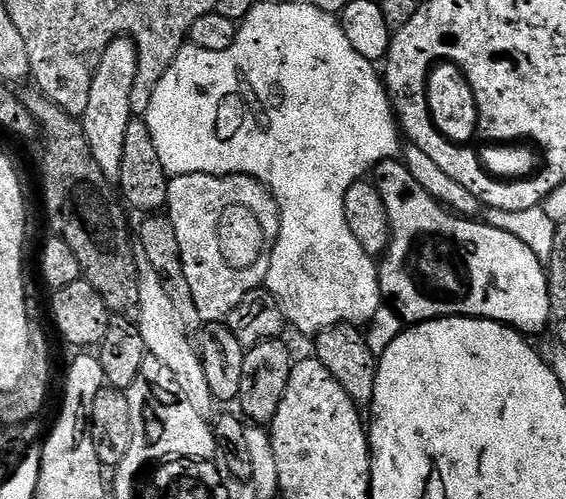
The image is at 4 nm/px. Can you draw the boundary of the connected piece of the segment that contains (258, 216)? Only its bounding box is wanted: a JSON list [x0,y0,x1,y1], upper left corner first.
[165,174,282,323]

